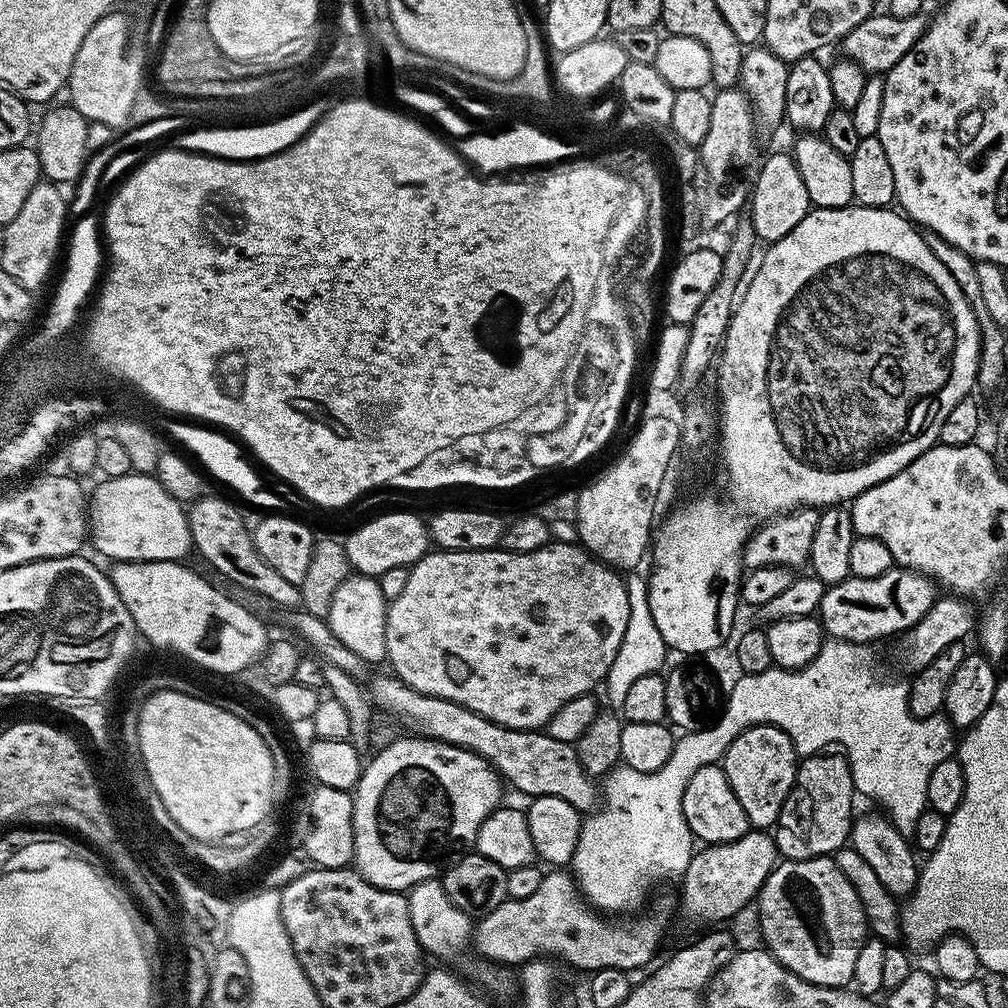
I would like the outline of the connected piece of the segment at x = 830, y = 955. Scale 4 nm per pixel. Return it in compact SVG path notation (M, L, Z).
M831 855L777 863L759 890L760 932L778 963L806 982L824 987L852 984L854 961L866 939L862 902Z

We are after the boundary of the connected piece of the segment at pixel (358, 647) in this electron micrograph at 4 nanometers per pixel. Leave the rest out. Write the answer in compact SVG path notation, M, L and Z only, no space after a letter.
M359 574L349 575L338 590L334 590L334 602L330 602L327 614L328 625L332 627L333 634L354 654L362 658L371 666L376 666L379 660L387 657L386 650L386 614L389 601L385 600L380 589L379 579Z

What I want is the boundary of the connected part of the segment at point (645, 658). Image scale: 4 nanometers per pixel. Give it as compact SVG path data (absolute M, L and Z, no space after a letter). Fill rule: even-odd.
M640 570L629 571L624 585L630 598L630 618L626 621L626 634L622 634L622 646L618 646L614 666L610 666L606 681L608 700L612 703L611 707L616 710L620 709L627 692L634 687L634 681L646 674L660 672L663 669L664 659L670 656L668 643L662 638L662 634L658 634L654 614L650 614L647 575Z

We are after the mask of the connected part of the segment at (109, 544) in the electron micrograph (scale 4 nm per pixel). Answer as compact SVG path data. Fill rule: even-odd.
M131 471L124 476L113 476L111 478L104 478L99 481L101 484L96 489L91 489L90 495L86 500L86 507L88 509L88 530L87 535L90 537L90 544L93 544L98 551L104 556L109 556L109 561L119 562L122 560L178 560L183 561L184 555L187 552L193 551L192 535L190 534L190 526L188 525L188 514L185 505L178 501L167 492L167 490L160 485L159 480L155 475L145 474L143 472Z

